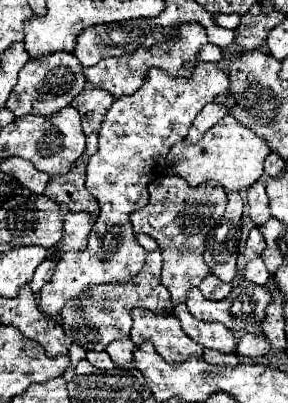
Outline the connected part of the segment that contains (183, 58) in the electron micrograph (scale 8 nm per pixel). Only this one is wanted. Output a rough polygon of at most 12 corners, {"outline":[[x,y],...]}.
{"outline":[[201,24],[127,56],[85,68],[93,86],[115,98],[145,84],[151,68],[191,78],[207,44]]}

